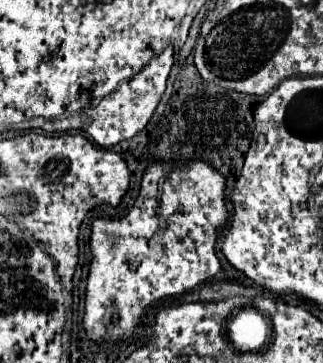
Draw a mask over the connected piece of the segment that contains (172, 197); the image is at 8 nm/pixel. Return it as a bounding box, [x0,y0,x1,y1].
[83,160,225,330]

